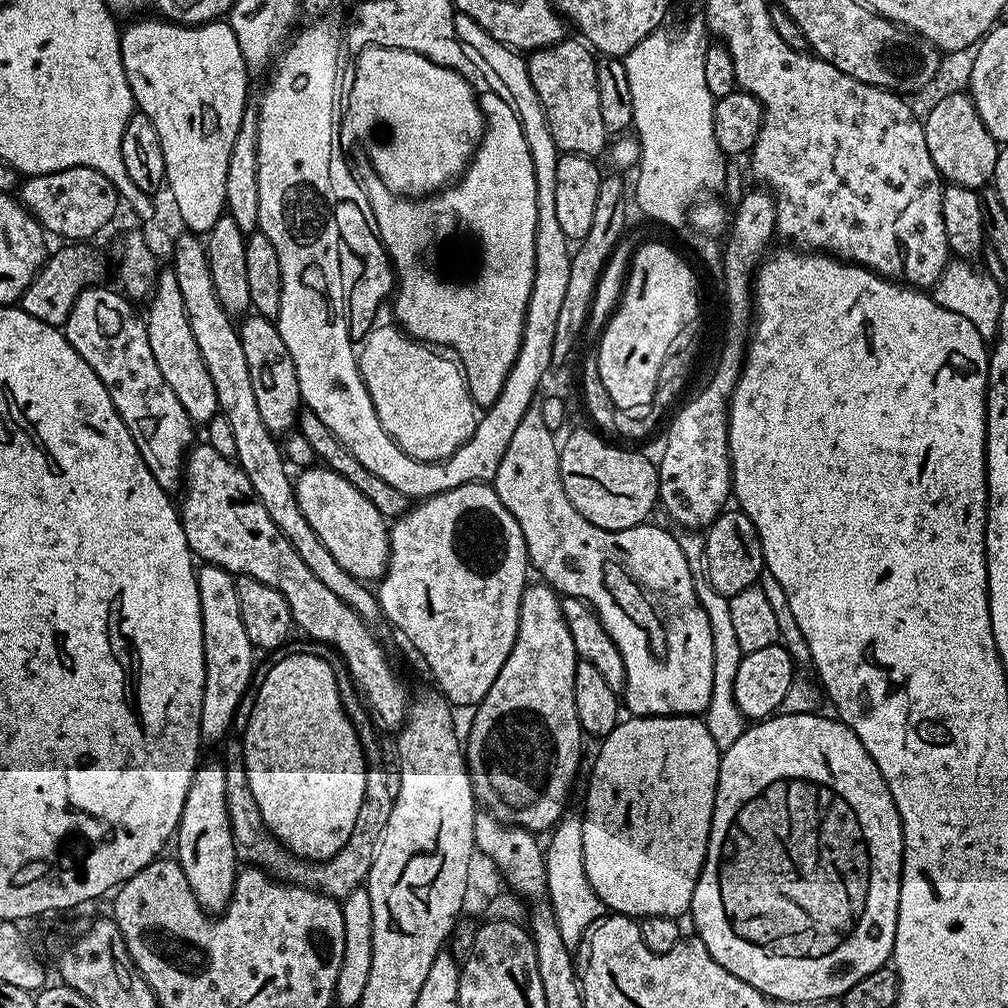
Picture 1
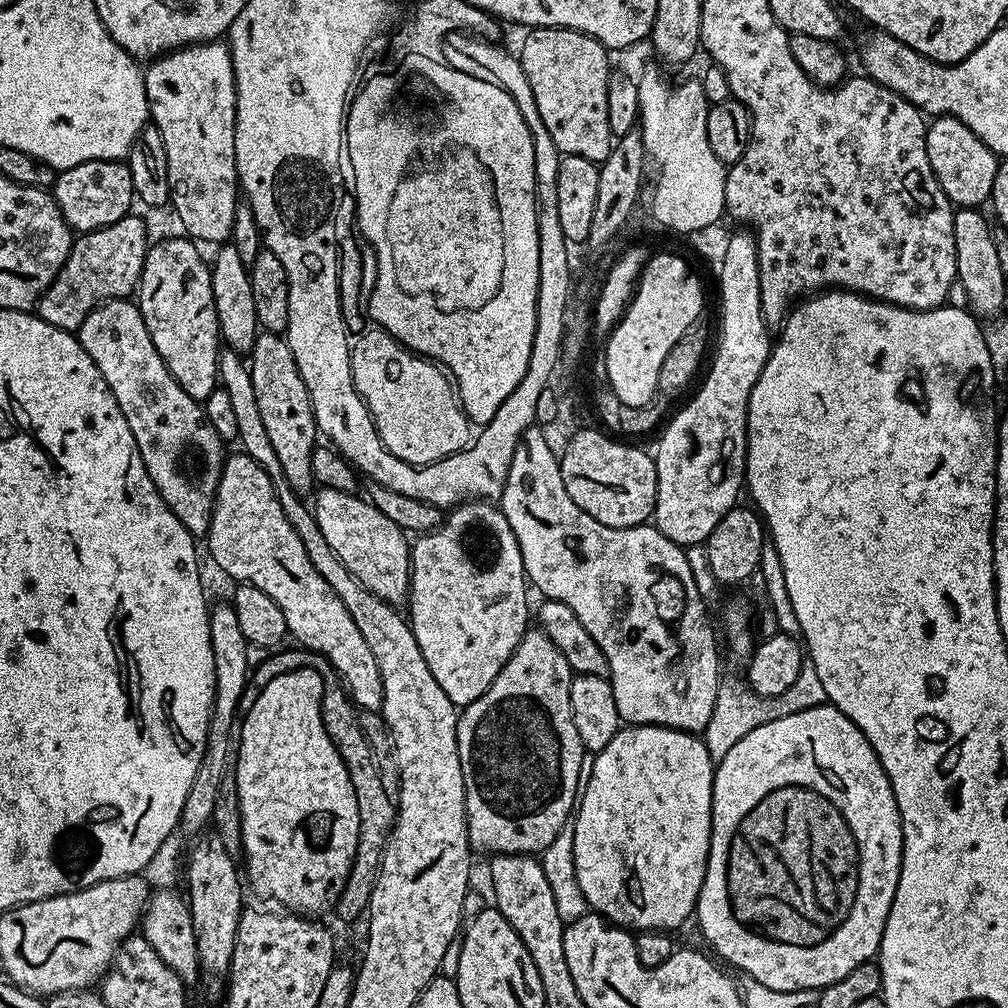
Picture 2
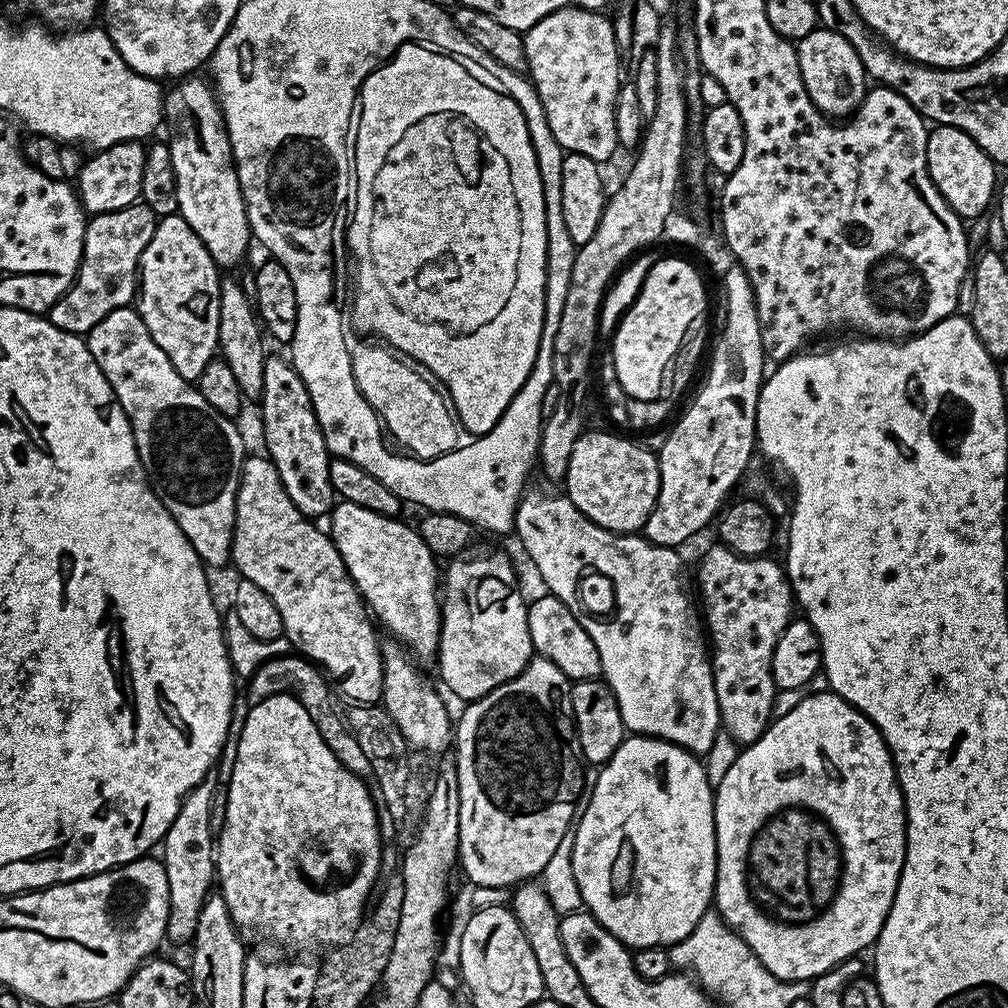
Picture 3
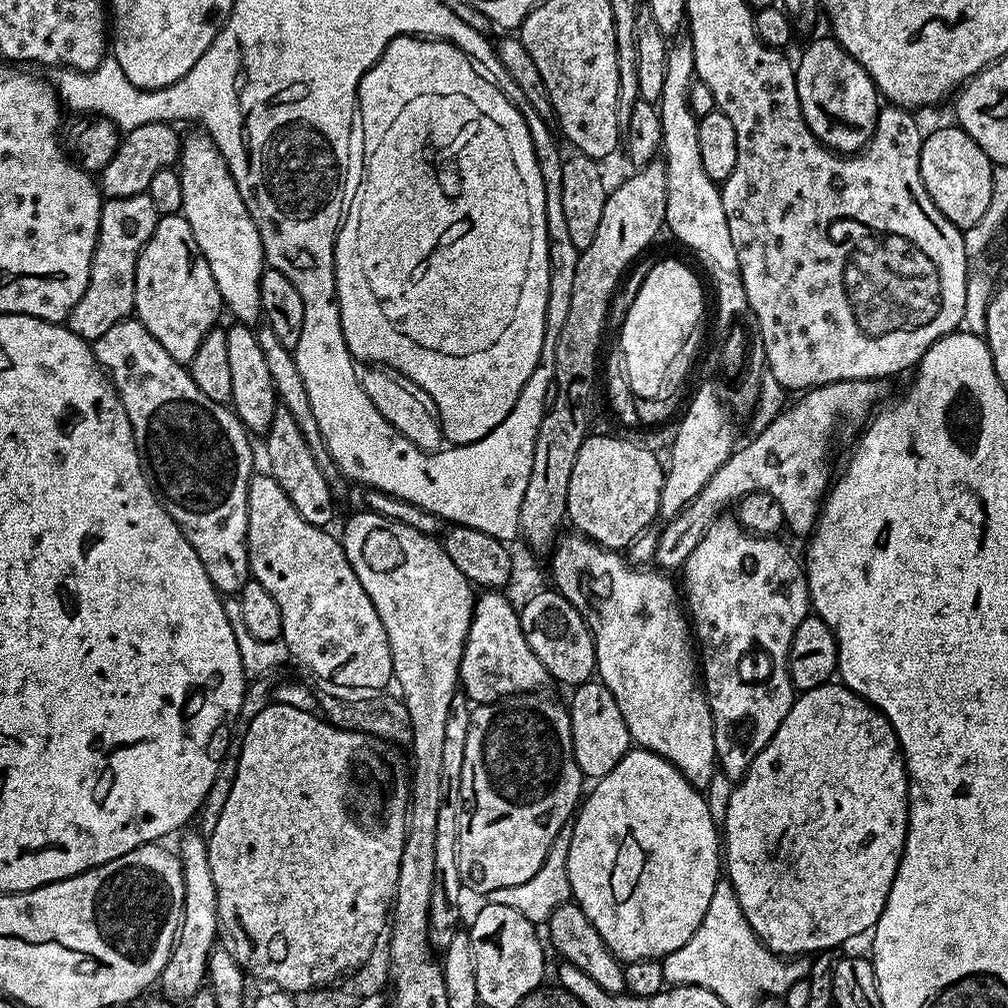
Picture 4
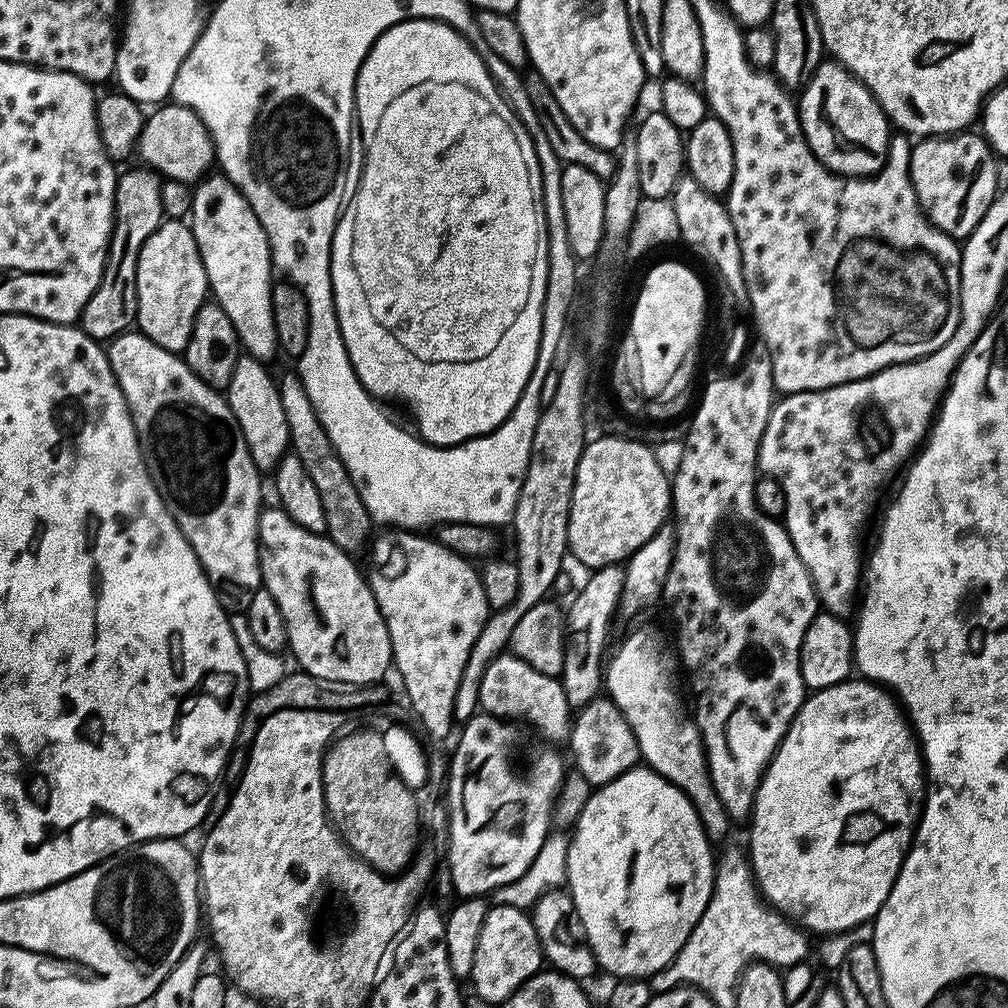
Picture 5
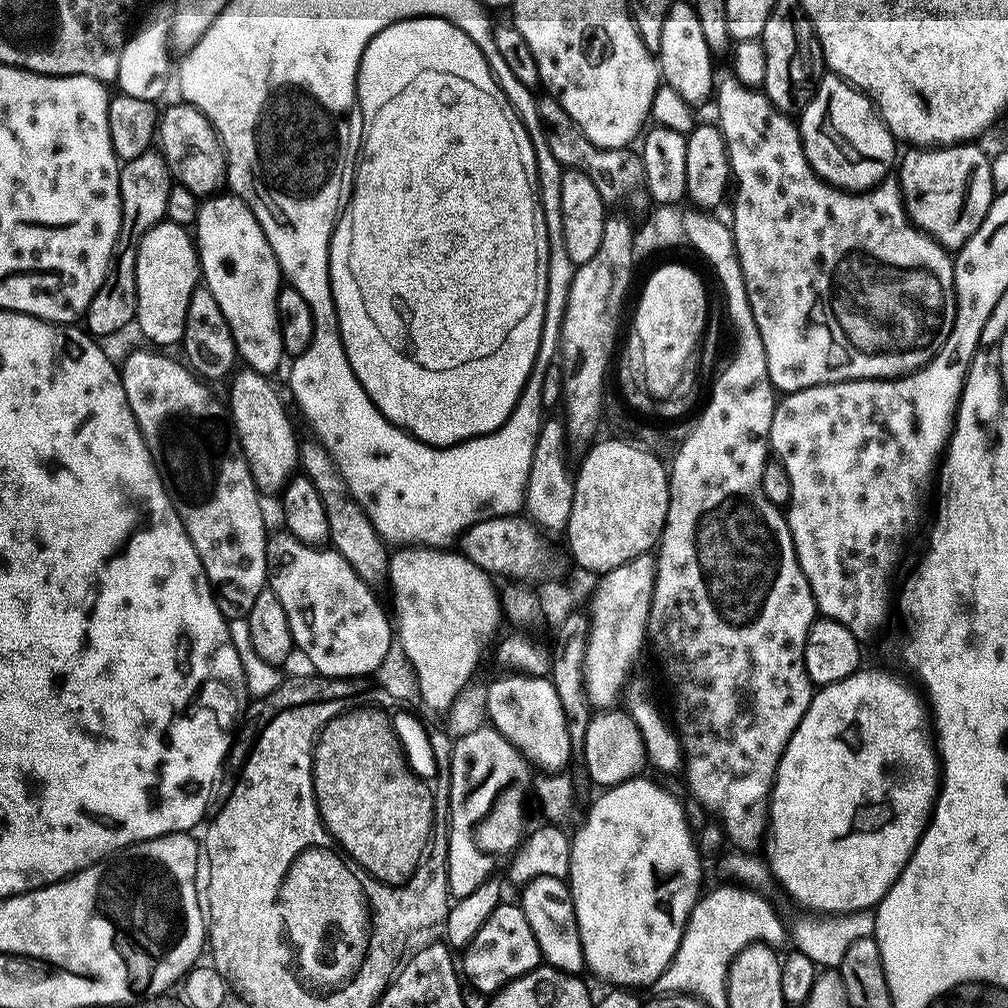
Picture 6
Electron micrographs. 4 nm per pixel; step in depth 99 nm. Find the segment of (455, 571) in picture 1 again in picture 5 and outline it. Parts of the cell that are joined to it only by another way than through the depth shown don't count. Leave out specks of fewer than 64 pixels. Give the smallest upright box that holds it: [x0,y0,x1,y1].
[479,654,570,741]

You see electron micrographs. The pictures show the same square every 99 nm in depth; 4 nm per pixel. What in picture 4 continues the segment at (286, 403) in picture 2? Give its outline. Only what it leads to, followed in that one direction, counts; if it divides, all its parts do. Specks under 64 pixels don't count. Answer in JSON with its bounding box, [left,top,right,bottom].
[264,406,336,529]

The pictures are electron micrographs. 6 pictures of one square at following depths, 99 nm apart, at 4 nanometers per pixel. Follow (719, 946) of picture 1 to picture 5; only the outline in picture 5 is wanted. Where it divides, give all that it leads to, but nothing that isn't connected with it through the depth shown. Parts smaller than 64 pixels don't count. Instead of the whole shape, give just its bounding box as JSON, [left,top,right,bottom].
[746,678,926,933]

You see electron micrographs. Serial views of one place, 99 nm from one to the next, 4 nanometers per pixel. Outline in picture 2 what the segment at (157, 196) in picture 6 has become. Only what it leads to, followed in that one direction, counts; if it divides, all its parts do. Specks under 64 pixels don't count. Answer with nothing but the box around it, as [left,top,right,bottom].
[34,215,150,333]

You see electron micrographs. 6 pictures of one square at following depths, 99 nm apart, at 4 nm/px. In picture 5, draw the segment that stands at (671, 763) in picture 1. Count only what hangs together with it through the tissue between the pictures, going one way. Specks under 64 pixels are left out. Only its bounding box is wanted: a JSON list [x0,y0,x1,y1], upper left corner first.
[566,766,716,978]

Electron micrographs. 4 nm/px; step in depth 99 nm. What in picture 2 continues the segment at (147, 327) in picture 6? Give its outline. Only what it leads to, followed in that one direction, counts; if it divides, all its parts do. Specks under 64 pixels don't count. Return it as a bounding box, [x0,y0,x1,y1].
[138,235,222,402]

